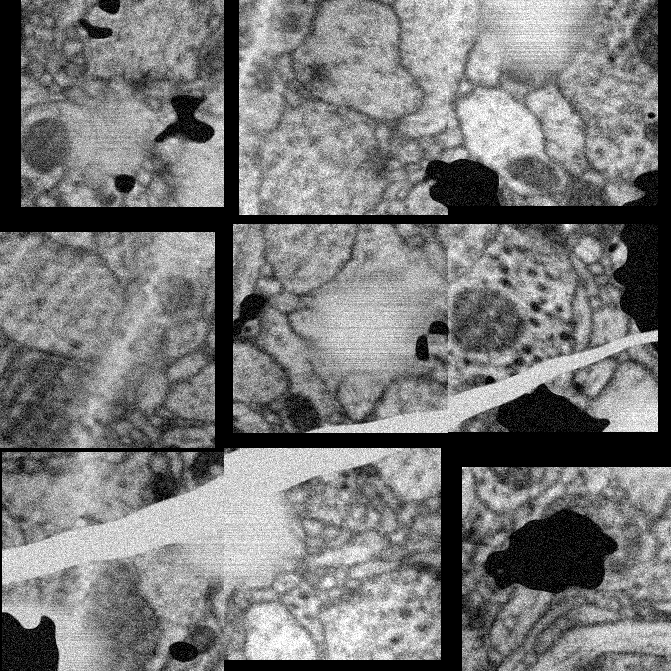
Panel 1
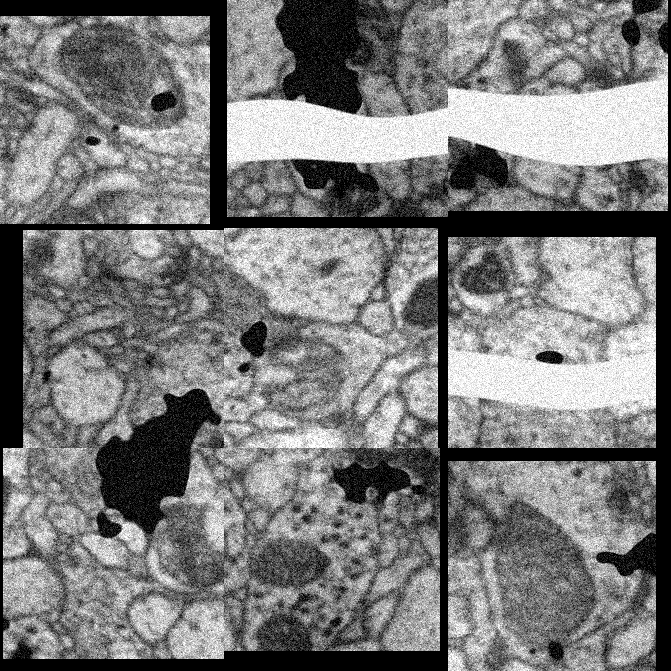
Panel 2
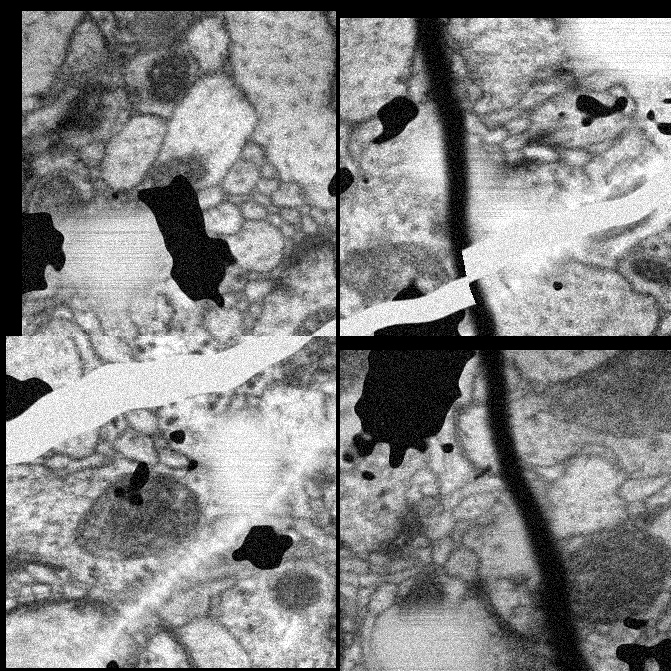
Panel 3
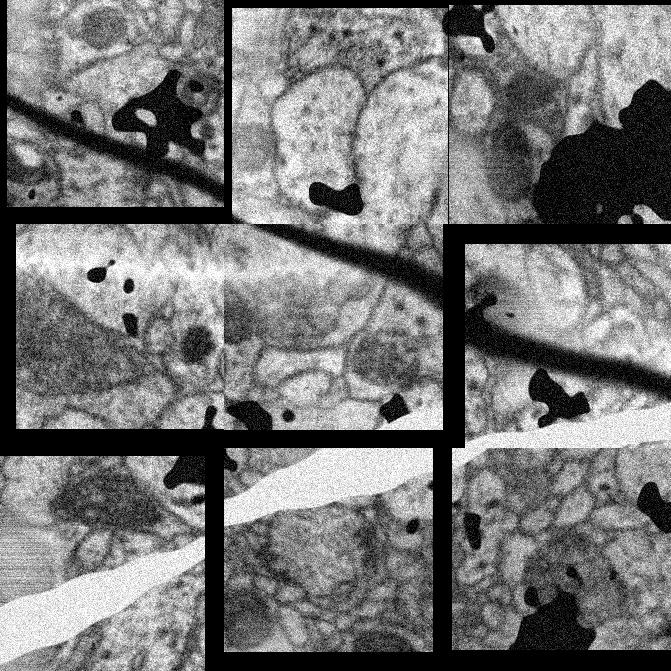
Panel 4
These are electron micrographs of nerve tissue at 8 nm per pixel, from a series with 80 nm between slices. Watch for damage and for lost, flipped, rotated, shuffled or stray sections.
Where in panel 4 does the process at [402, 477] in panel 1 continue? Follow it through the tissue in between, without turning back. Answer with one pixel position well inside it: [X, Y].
[418, 488]

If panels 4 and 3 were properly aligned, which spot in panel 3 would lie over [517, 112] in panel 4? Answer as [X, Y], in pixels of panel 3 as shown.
[164, 35]

